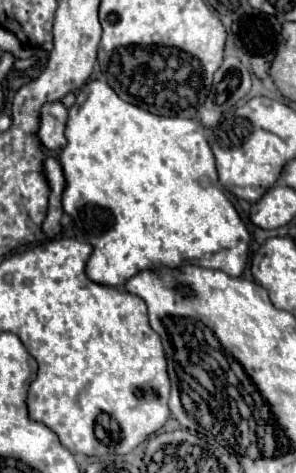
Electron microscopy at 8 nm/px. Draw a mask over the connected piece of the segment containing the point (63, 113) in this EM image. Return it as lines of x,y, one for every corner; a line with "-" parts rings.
46,103
40,109
38,137
46,149
56,151
66,145
66,137
64,137
66,119
68,119
68,111
62,103

